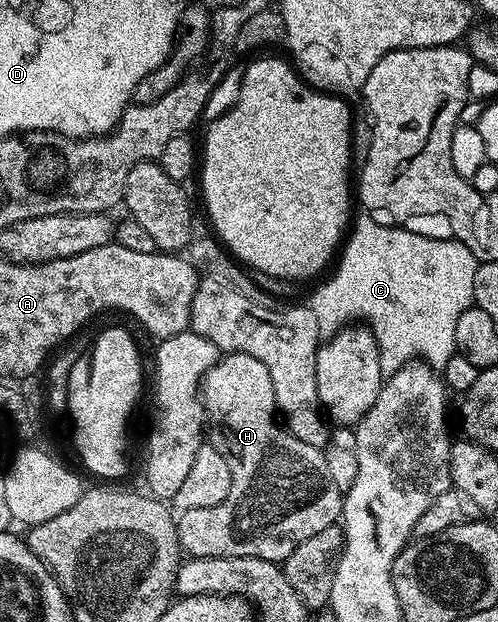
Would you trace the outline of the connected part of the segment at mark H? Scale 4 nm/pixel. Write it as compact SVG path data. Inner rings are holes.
M223 354L204 376L201 393L210 445L217 447L225 460L229 460L233 484L229 484L229 496L225 496L221 504L213 508L185 510L178 515L179 545L193 558L257 556L282 564L301 540L309 540L309 536L317 536L317 532L340 521L344 491L339 490L333 476L329 476L327 455L320 447L297 440L297 436L281 425L269 368L265 368L257 356Z

